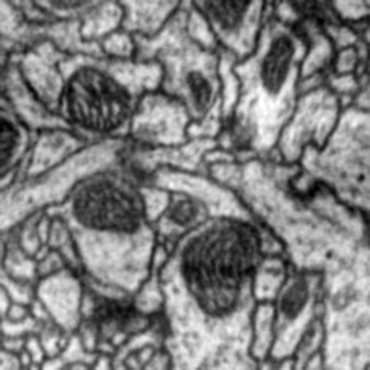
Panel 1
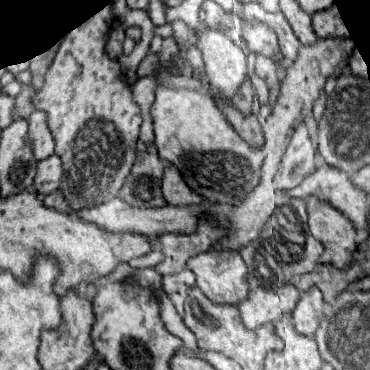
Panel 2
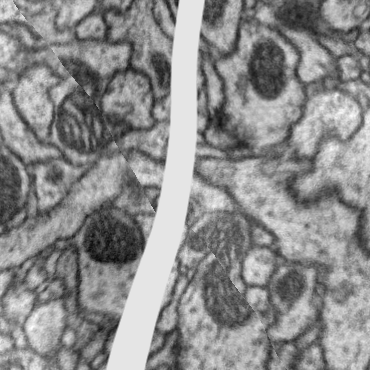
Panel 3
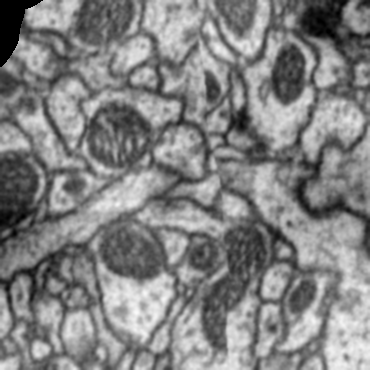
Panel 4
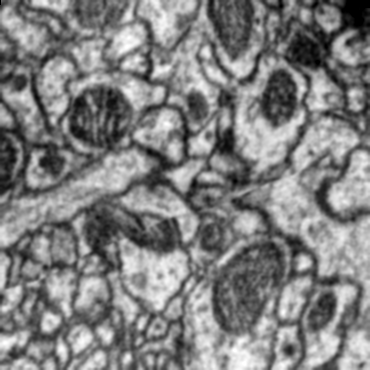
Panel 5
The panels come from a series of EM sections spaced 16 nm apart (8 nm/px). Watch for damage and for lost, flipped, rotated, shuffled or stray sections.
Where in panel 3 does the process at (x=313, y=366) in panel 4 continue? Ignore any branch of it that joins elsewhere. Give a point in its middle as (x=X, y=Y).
(x=313, y=362)

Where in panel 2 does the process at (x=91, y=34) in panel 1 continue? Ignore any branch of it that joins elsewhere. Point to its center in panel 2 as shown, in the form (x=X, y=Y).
(x=307, y=314)

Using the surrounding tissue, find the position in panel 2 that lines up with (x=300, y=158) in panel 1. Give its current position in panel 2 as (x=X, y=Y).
(x=59, y=304)

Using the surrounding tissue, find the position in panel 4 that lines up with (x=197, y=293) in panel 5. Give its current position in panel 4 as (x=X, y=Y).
(x=185, y=315)

